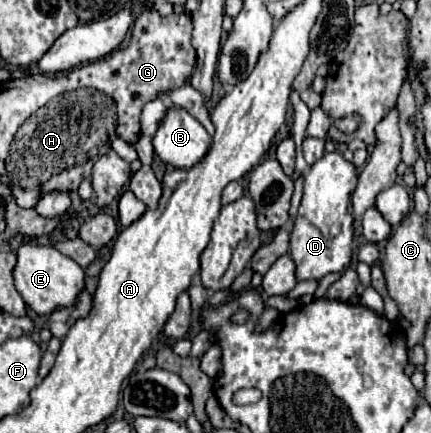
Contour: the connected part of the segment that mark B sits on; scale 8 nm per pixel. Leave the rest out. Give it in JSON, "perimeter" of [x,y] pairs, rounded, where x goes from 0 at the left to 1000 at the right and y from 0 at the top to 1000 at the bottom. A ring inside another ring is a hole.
{"perimeter":[[[392,247],[364,307],[355,312],[360,353],[397,386],[448,386],[476,363],[490,312],[429,252]]]}

